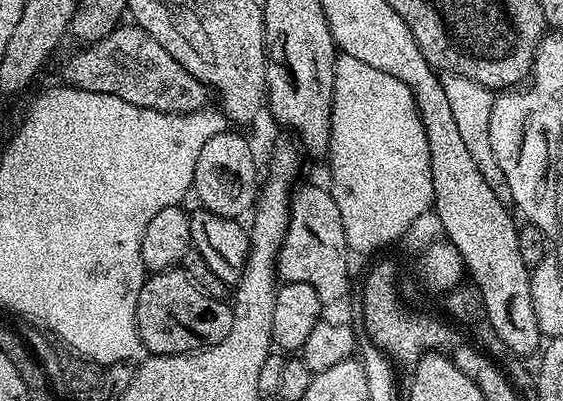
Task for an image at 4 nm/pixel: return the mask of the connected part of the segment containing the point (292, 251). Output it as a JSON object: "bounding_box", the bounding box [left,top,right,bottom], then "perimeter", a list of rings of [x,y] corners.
{"bounding_box":[277,186,353,302],"perimeter":[[[303,186],[292,193],[291,219],[277,255],[277,274],[283,282],[309,284],[322,302],[348,297],[353,277],[347,271],[349,249],[341,224],[340,209],[329,189]]]}

